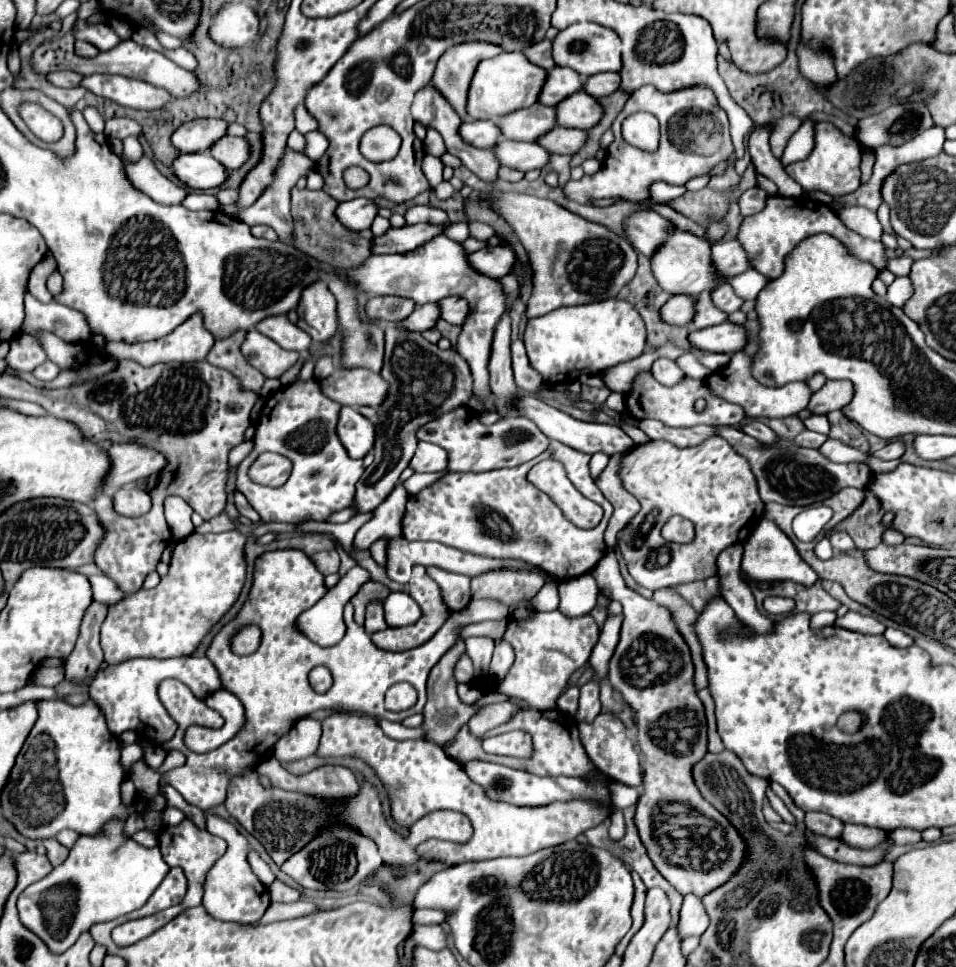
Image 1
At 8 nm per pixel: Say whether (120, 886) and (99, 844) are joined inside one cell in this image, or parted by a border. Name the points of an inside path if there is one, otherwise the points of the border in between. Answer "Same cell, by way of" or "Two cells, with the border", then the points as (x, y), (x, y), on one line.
Same cell, by way of (100, 867)

